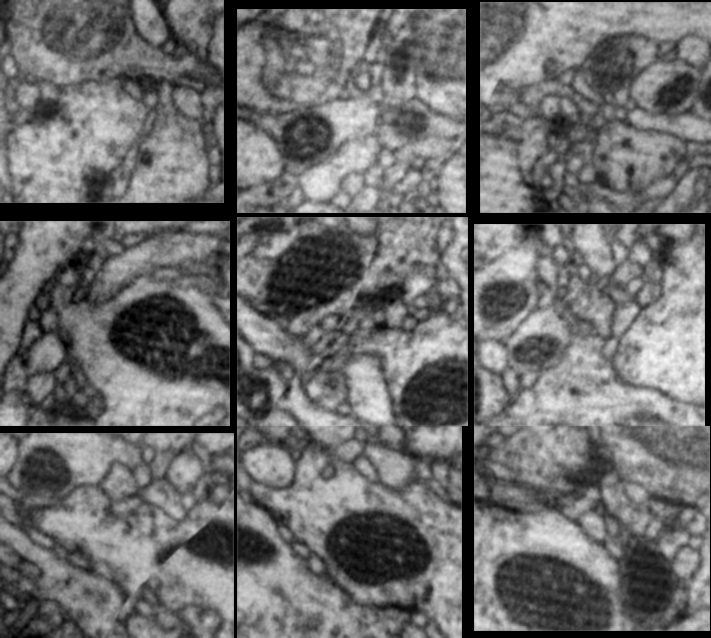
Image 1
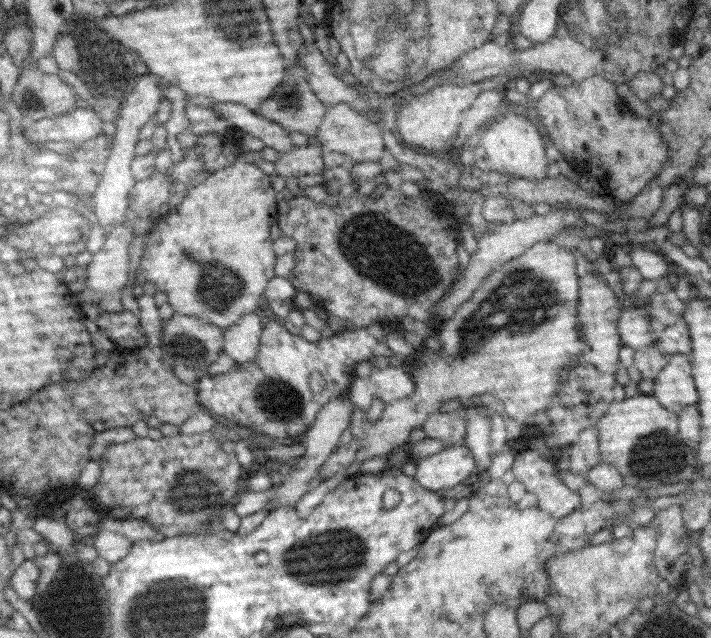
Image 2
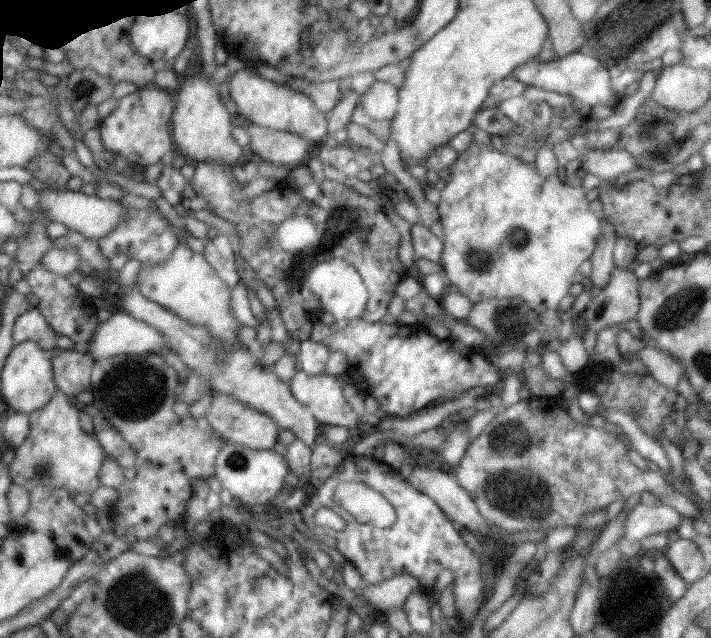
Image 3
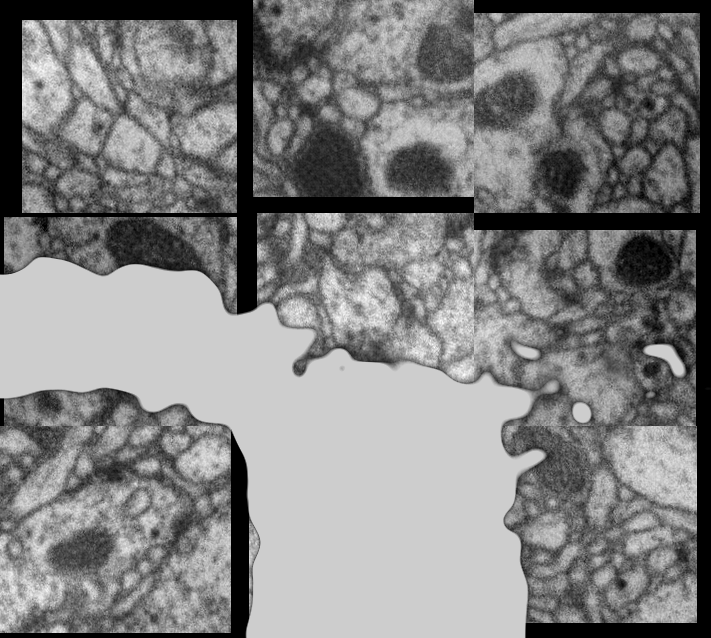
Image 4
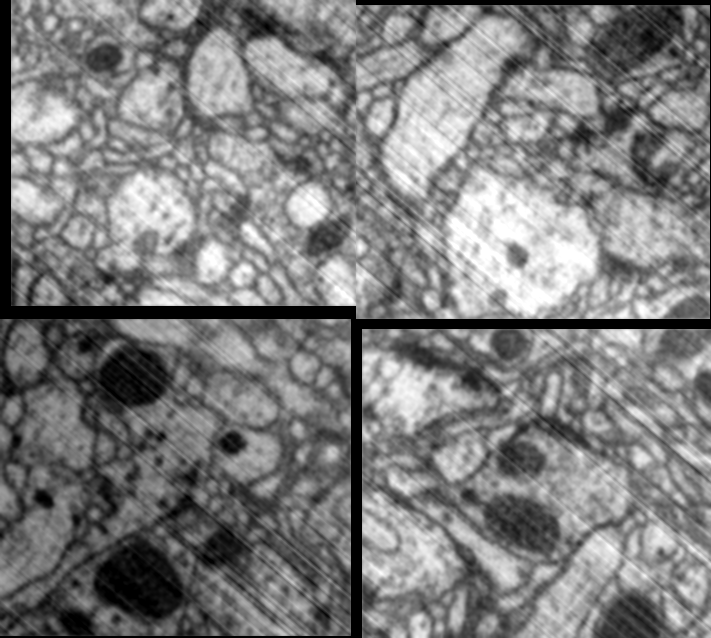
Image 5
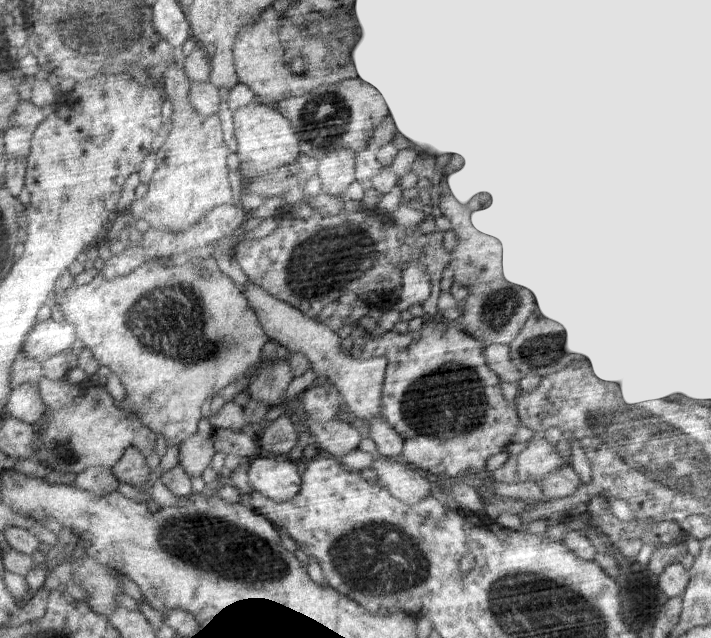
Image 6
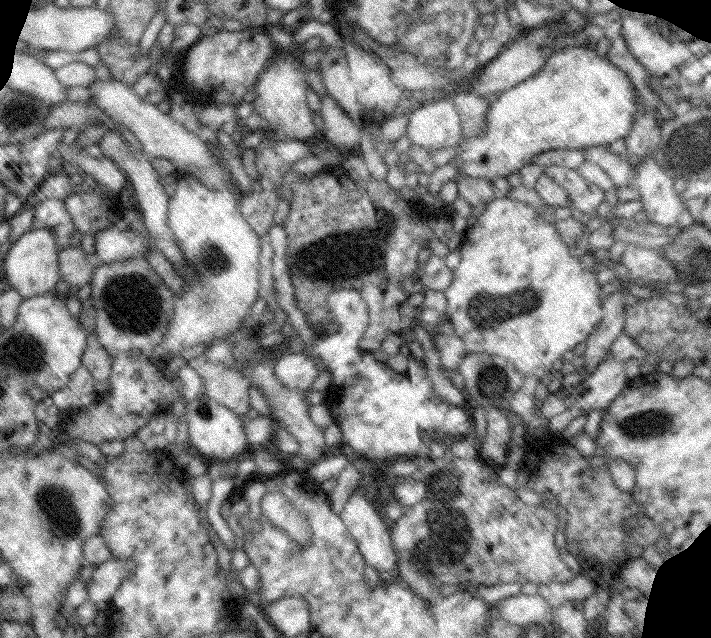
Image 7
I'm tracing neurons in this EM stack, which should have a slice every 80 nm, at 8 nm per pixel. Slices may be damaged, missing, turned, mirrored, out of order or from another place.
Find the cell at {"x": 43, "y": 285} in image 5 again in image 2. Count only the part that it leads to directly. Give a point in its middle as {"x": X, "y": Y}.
{"x": 672, "y": 340}

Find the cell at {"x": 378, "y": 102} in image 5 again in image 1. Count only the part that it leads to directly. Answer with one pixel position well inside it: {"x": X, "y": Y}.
{"x": 321, "y": 183}

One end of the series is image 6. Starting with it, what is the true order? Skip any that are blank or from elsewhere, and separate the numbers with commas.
6, 1, 2, 4, 7, 3, 5

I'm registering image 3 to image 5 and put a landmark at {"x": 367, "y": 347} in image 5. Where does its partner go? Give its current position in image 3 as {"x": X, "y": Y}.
{"x": 363, "y": 322}

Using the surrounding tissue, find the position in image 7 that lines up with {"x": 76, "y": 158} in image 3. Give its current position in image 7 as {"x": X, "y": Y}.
{"x": 160, "y": 69}

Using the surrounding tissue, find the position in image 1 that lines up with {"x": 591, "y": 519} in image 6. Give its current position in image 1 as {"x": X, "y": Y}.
{"x": 598, "y": 500}

